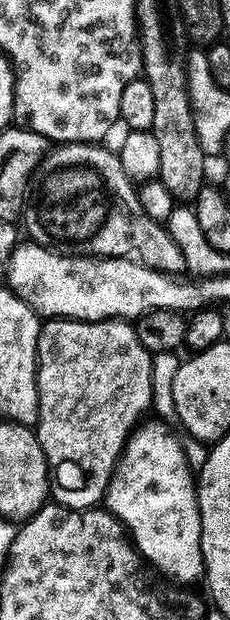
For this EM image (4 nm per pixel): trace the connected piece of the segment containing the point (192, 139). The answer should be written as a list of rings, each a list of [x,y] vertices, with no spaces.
[[[183,87],[161,89],[154,95],[154,123],[151,133],[158,139],[161,165],[158,180],[170,191],[178,203],[195,202],[201,189],[205,188],[204,161],[206,154],[198,143],[198,135],[192,118],[192,103]]]

